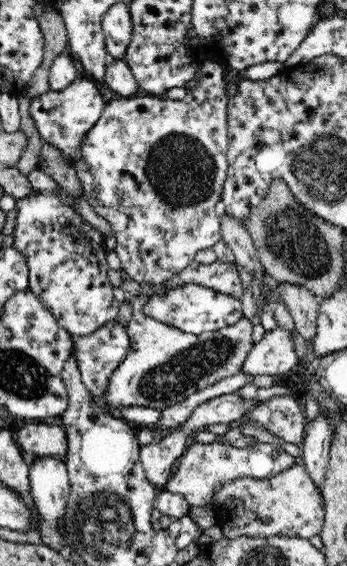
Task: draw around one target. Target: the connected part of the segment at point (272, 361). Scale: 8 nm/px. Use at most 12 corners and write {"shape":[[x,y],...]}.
{"shape":[[266,332],[243,361],[248,377],[288,375],[299,359],[290,334]]}

